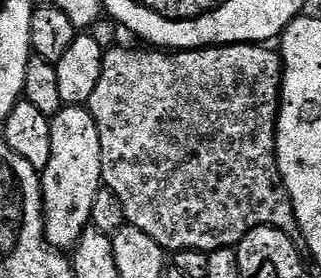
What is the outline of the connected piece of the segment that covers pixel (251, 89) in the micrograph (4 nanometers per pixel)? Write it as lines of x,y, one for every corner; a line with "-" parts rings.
228,43
217,47
204,47
202,49
192,49
189,51
176,50
172,53
167,49
143,49
147,51
138,51
135,47
123,47
124,45
116,45
106,52
103,56
103,68
101,69
101,81
97,81
97,89
93,89
93,97
89,104
89,110
93,121
97,121
97,133
101,137
101,169
103,170
103,187
108,191
117,193
117,197
121,197
121,205
125,205
125,217
127,223
132,227
141,229
141,233
149,233
149,237
153,237
153,241
157,241
157,245
167,248
168,252
174,253
184,251
185,249
193,249
194,251
216,251
222,247
235,247
245,238
249,231
258,227
275,227
281,233
285,233
297,244
303,243
303,234
299,228
299,222
295,216
295,210
291,204
291,198
287,192
287,187
283,184
283,178
279,172
279,162
277,161
277,153
275,152
275,126
279,120
279,97
283,89
283,60
278,50
274,51
274,46
260,45
258,43

